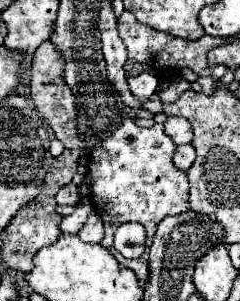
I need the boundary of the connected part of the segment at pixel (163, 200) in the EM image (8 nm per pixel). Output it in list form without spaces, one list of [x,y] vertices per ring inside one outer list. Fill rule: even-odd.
[[[132,119],[122,121],[122,125],[106,137],[96,149],[94,155],[88,159],[88,177],[90,177],[90,203],[94,211],[104,221],[104,239],[102,247],[108,249],[124,267],[132,269],[136,277],[146,283],[150,279],[148,269],[148,255],[140,259],[126,259],[116,253],[112,247],[114,231],[128,221],[136,221],[146,229],[146,249],[152,243],[156,225],[174,213],[182,213],[188,209],[188,179],[182,169],[178,169],[172,161],[176,145],[170,143],[170,137],[164,133],[162,125],[140,127]]]

